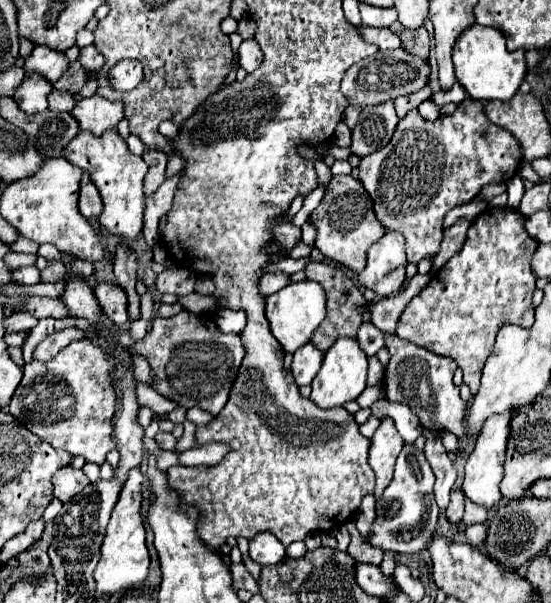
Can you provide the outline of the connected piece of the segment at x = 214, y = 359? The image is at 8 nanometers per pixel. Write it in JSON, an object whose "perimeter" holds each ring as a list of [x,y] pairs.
{"perimeter":[[[180,311],[178,315],[152,321],[150,333],[130,347],[130,353],[144,355],[154,369],[154,389],[174,403],[190,409],[200,407],[218,415],[230,397],[230,389],[246,355],[238,333],[222,333],[208,315]]]}

